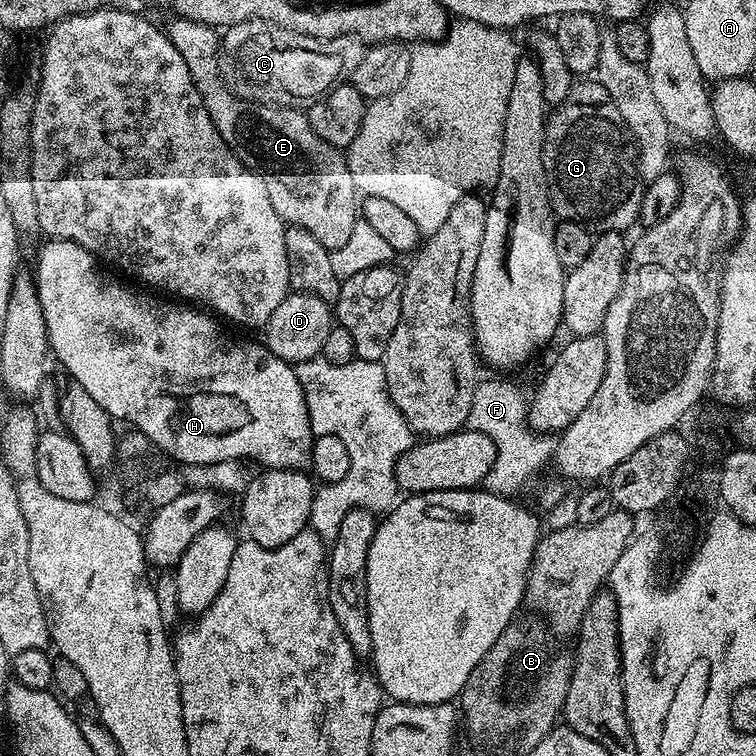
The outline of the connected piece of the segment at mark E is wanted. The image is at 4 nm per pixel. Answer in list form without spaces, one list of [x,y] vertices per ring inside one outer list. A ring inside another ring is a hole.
[[[172,18],[166,24],[166,31],[170,42],[182,54],[186,66],[190,70],[190,78],[194,78],[196,89],[200,91],[200,97],[204,99],[206,110],[226,146],[236,155],[245,166],[262,178],[266,191],[270,194],[270,203],[274,210],[284,220],[285,225],[293,228],[301,228],[314,234],[318,242],[328,249],[343,246],[358,219],[358,193],[354,186],[354,174],[348,169],[347,155],[341,149],[330,146],[318,134],[314,134],[314,126],[310,126],[307,115],[296,106],[281,106],[279,104],[260,104],[253,100],[244,99],[235,91],[224,89],[224,80],[220,77],[221,37],[217,29],[209,28],[206,24],[199,24],[193,20]]]

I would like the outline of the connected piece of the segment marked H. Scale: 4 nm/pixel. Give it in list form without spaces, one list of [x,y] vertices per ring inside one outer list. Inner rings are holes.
[[[45,239],[34,257],[36,257],[36,268],[34,267],[36,289],[42,302],[42,314],[46,318],[48,347],[51,355],[54,357],[55,363],[57,360],[72,375],[69,377],[74,383],[82,386],[82,390],[86,390],[86,394],[90,394],[90,398],[94,398],[94,402],[98,402],[98,406],[102,406],[102,410],[106,410],[113,421],[125,420],[126,423],[130,424],[128,426],[135,425],[153,449],[161,448],[166,455],[181,460],[181,465],[184,466],[226,462],[227,460],[241,462],[257,460],[260,466],[265,469],[295,468],[304,470],[311,465],[314,437],[308,417],[306,398],[302,394],[302,386],[298,382],[293,365],[287,364],[282,358],[275,356],[262,342],[256,341],[255,344],[252,340],[231,340],[220,329],[222,327],[221,321],[207,310],[201,310],[188,302],[173,302],[171,299],[161,298],[156,294],[149,294],[147,291],[144,291],[145,293],[135,292],[134,289],[127,288],[126,285],[119,284],[118,281],[111,280],[108,276],[103,276],[100,273],[101,265],[96,257],[82,246],[78,246],[78,242]]]

